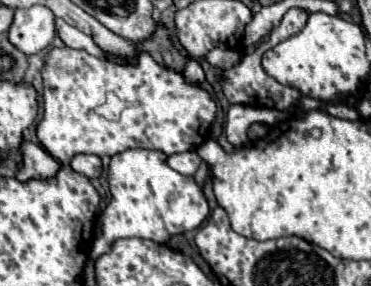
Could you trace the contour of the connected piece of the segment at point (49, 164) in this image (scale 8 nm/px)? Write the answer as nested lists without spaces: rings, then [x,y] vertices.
[[[22,142],[22,154],[24,154],[24,162],[16,174],[20,182],[28,182],[34,178],[48,180],[48,178],[54,178],[60,170],[60,164],[38,144]]]

